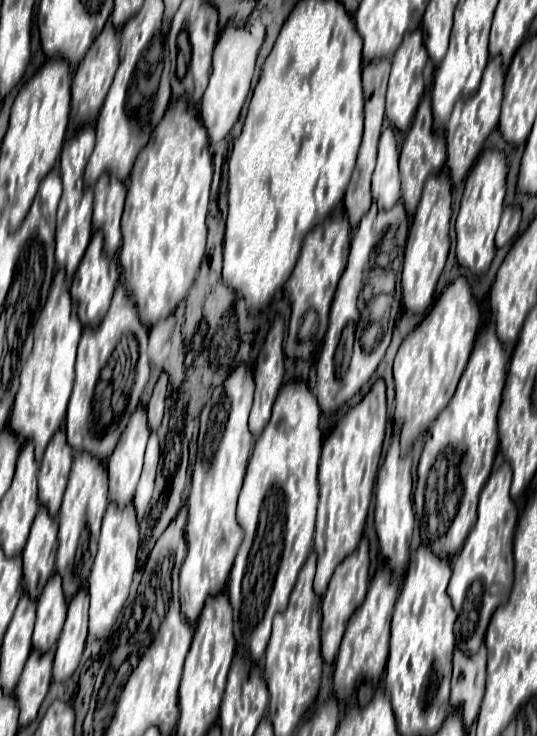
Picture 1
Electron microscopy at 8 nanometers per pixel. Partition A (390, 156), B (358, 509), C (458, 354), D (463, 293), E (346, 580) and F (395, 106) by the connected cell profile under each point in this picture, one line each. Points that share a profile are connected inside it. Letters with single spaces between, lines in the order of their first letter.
A
B
C D
E
F

